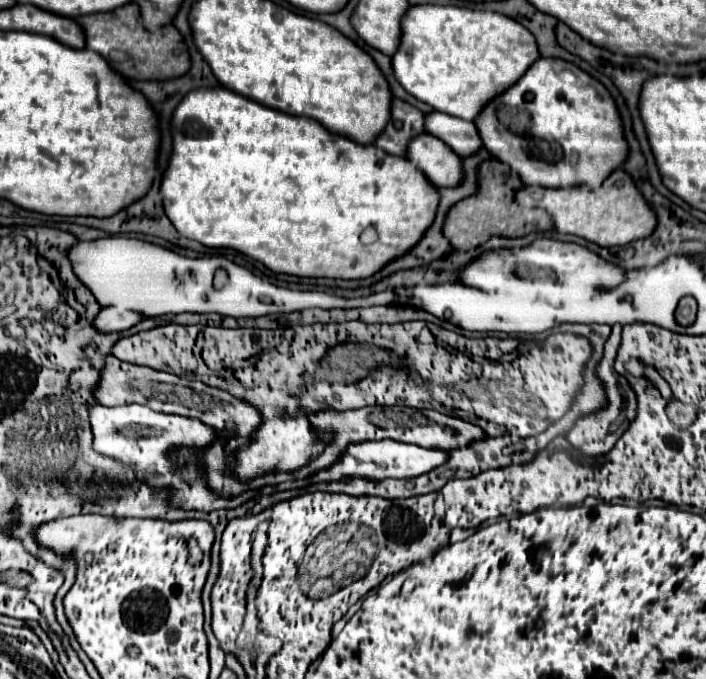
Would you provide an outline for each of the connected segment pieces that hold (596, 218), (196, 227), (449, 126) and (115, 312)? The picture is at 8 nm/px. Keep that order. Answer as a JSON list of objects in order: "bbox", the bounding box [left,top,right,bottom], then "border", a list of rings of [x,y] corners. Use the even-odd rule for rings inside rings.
[{"bbox":[514,169,656,247],"border":[[[622,169],[610,173],[610,177],[596,191],[582,191],[578,187],[522,187],[514,199],[518,205],[544,209],[550,215],[550,221],[556,231],[578,235],[600,247],[624,245],[640,237],[648,237],[652,225],[656,225],[656,217],[652,217],[648,205],[644,205],[644,197],[638,193],[638,189],[632,185],[632,179]]]},{"bbox":[160,87,438,279],"border":[[[224,87],[186,93],[172,113],[170,133],[172,155],[160,183],[160,197],[176,231],[206,247],[236,249],[274,273],[366,279],[416,245],[438,207],[436,187],[428,185],[408,159],[380,153],[374,145],[358,145],[342,135],[330,135],[318,121],[268,109]],[[368,225],[376,227],[378,241],[364,245],[360,233]]]},{"bbox":[424,111,480,157],"border":[[[430,111],[424,115],[424,129],[426,133],[440,137],[460,157],[468,157],[480,149],[480,137],[472,121]]]},{"bbox":[96,307,144,331],"border":[[[104,307],[96,317],[96,329],[104,331],[124,331],[132,325],[138,325],[144,319],[144,315],[130,311],[130,309],[118,309],[118,307]]]}]

